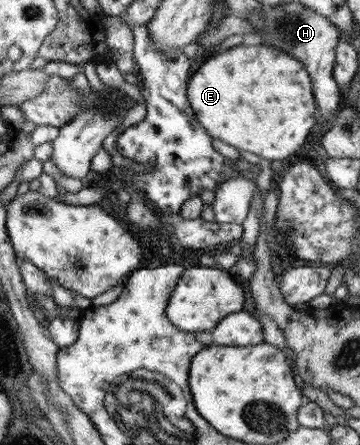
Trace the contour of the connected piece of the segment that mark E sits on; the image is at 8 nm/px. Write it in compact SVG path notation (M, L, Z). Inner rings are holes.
M260 43L231 47L195 65L187 81L186 97L210 137L268 161L292 155L316 123L310 79L302 63Z

